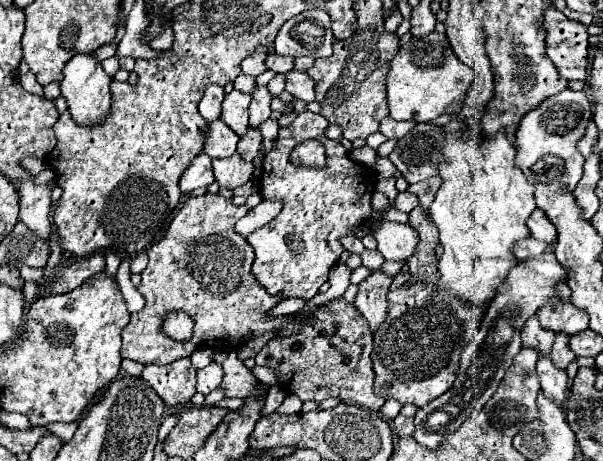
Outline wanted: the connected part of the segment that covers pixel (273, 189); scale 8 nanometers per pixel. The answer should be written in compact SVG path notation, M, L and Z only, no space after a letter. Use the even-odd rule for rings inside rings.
M308 110L298 114L290 126L284 126L278 130L276 144L274 144L272 152L266 154L266 158L262 162L264 174L260 178L260 194L266 200L280 200L284 206L282 206L282 212L274 220L270 220L266 226L252 232L246 240L250 242L250 246L256 252L256 260L254 260L256 280L270 294L280 292L284 296L312 298L318 292L318 288L324 282L328 282L330 270L336 266L336 262L340 260L340 254L344 252L340 238L352 234L354 226L360 226L372 218L372 212L374 212L372 210L372 194L374 194L374 186L376 186L376 174L370 168L352 162L348 156L348 150L340 142L328 140L326 138L328 126L330 126L330 122L326 122L326 118L320 114L312 114ZM306 138L316 138L326 146L326 160L328 162L324 168L298 168L298 166L288 164L290 148L294 148L294 144L304 142Z

